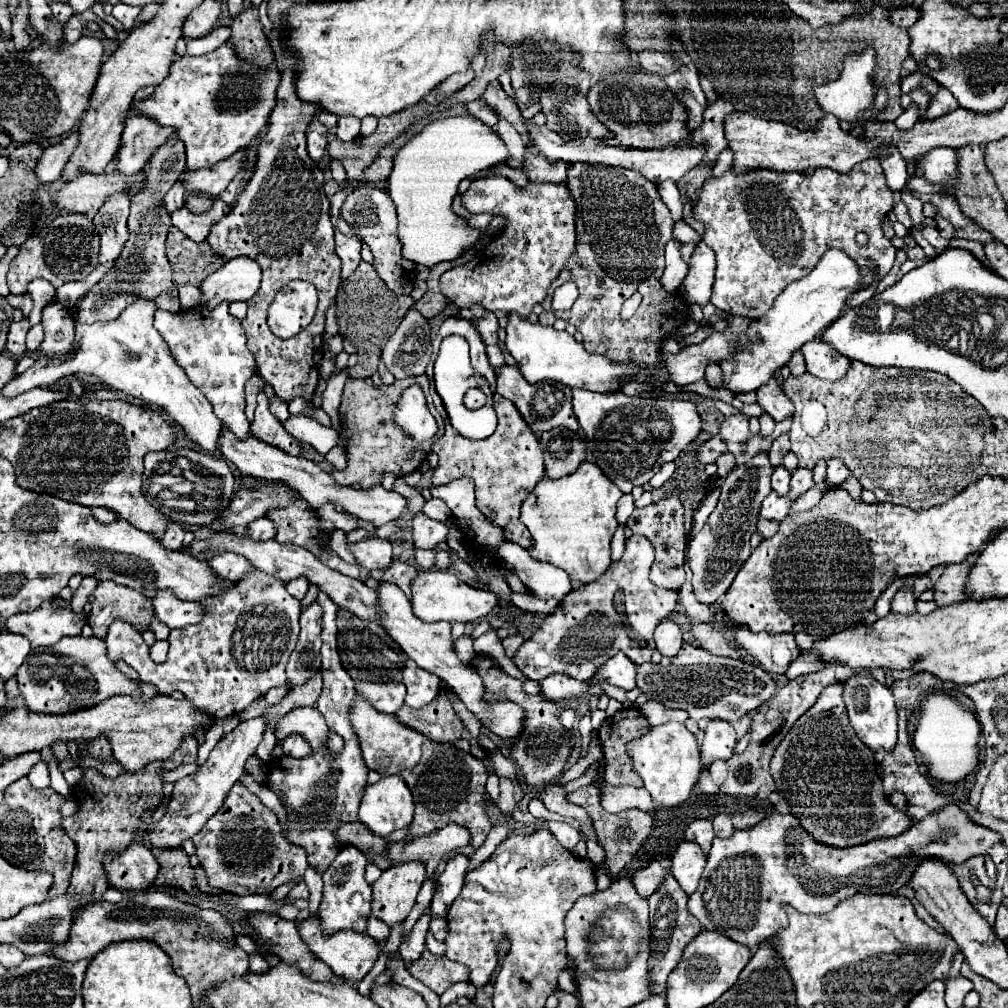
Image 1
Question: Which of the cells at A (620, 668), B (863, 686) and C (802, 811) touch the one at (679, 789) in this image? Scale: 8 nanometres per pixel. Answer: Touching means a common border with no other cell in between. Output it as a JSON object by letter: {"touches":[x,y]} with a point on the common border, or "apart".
{"A":"apart","B":"apart","C":"apart"}

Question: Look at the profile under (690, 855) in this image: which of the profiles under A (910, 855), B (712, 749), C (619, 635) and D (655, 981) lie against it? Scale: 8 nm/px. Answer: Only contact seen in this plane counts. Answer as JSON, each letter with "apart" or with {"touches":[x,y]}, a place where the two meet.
{"A":{"touches":[700,877]},"B":"apart","C":"apart","D":{"touches":[678,883]}}

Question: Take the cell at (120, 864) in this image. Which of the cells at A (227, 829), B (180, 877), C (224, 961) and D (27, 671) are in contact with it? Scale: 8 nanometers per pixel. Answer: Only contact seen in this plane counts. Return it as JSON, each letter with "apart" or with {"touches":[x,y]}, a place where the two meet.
{"A":"apart","B":{"touches":[158,865]},"C":{"touches":[135,890]},"D":"apart"}

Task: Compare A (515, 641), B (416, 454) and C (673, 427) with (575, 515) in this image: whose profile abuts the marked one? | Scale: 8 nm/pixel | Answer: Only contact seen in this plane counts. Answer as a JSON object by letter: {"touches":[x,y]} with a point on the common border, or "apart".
{"A":"apart","B":"apart","C":{"touches":[608,478]}}

